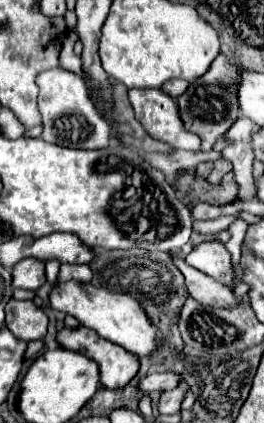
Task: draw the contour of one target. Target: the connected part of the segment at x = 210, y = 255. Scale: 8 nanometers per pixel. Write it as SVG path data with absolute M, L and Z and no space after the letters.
M202 240L192 248L192 252L186 256L186 262L212 276L214 280L228 284L232 280L232 264L230 264L230 252L226 250L224 242L220 240Z

